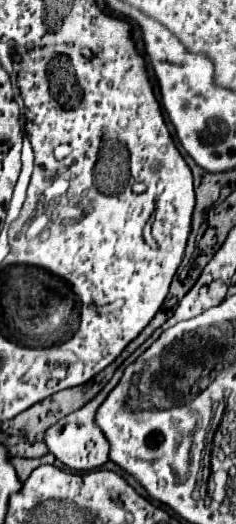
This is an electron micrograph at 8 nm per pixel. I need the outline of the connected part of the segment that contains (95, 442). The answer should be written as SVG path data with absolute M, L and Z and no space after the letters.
M91 400L89 404L85 404L77 412L71 412L69 416L61 418L55 426L51 426L51 428L45 430L43 444L47 446L49 454L53 454L61 464L65 464L71 470L93 470L93 468L103 466L109 460L107 458L109 444L107 444L103 432L99 430L99 426L93 424L93 414L95 414L95 410L97 410L99 404L101 402Z

